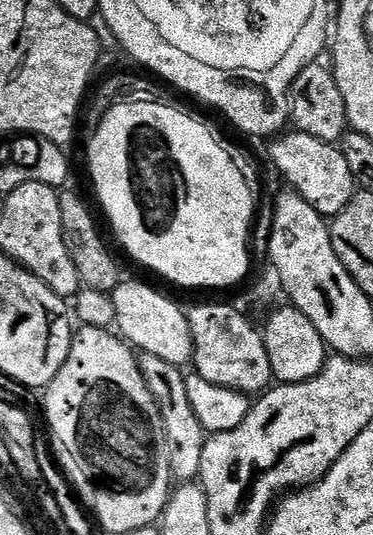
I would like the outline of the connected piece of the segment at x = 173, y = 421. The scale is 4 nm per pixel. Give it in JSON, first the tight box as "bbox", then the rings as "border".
{"bbox":[139,353,208,479],"border":[[[139,353],[139,366],[143,372],[145,383],[153,395],[163,420],[163,432],[167,434],[167,450],[171,460],[171,471],[179,479],[198,478],[201,467],[201,455],[208,439],[203,424],[193,415],[193,407],[189,403],[189,395],[185,391],[187,382],[184,370],[173,363],[165,363],[165,359],[157,359],[157,355]]]}

